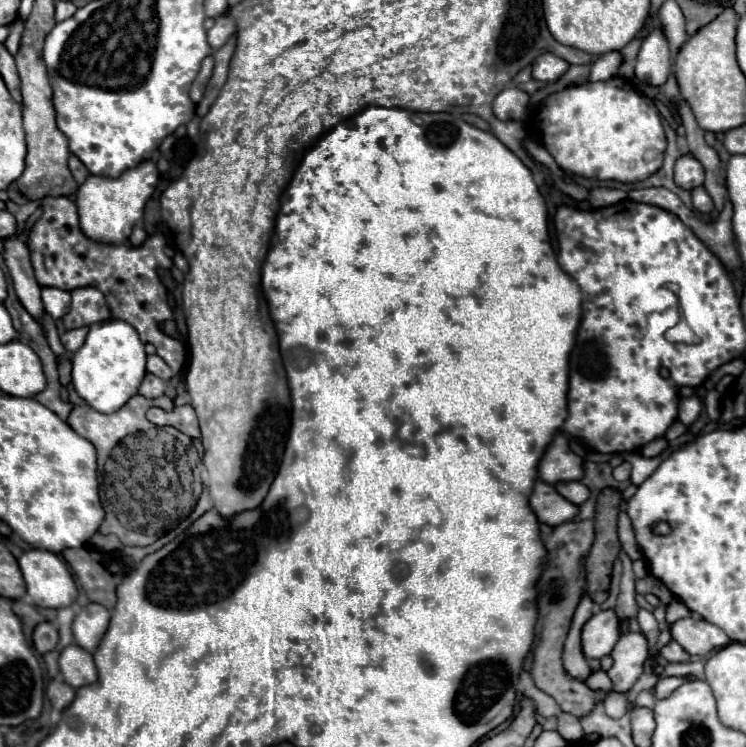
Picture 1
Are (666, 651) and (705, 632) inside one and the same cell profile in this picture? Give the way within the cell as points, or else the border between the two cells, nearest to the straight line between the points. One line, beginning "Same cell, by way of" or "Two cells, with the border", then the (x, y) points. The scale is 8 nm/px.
Two cells, with the border (672, 639), (674, 639), (674, 641), (677, 641), (692, 657)

